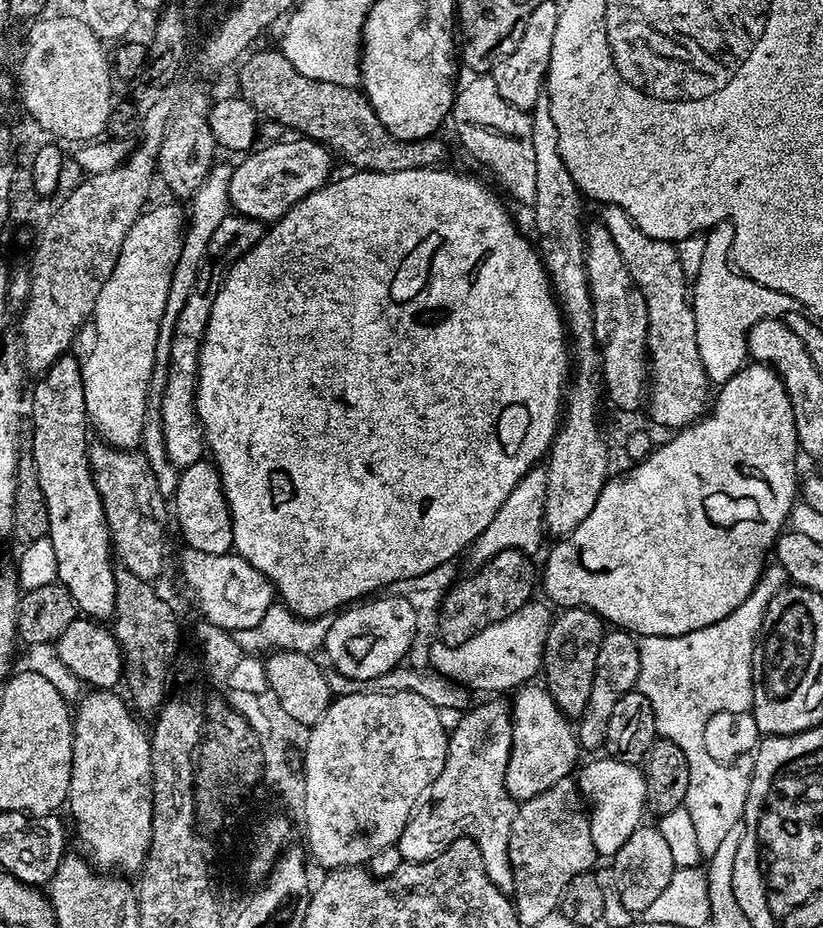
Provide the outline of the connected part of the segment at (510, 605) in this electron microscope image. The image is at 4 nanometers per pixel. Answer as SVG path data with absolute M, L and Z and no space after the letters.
M511 548L483 561L473 576L453 583L440 603L439 643L466 642L474 638L474 634L486 630L486 626L502 622L507 616L515 616L520 608L525 607L532 596L532 564L528 560L531 559L525 553Z

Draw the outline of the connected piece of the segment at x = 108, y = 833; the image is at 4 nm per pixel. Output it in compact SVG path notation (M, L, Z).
M88 690L79 697L78 705L74 708L74 719L72 721L72 773L70 774L70 786L68 787L68 798L66 801L67 811L72 811L72 820L76 823L76 832L80 835L80 844L83 855L97 869L115 870L120 874L139 873L144 866L144 859L148 857L148 847L150 846L150 830L152 829L152 763L150 762L150 750L152 742L147 731L140 729L138 721L132 717L133 709L126 703L123 695L115 696L117 693L112 690Z

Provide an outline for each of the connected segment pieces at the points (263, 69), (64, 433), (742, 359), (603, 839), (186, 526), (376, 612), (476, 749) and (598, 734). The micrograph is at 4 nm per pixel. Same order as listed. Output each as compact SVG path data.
M279 49L255 52L249 53L239 65L237 91L261 117L266 116L296 131L293 133L297 135L318 141L357 171L393 173L433 168L445 161L446 146L439 137L400 141L390 135L359 89L311 80L297 71Z
M65 354L58 358L58 362L54 362L54 366L42 373L39 377L40 380L36 384L36 389L31 389L30 392L30 424L32 420L32 449L30 449L30 455L34 463L36 464L36 473L38 474L38 482L42 486L42 494L46 498L46 510L48 511L48 534L47 538L50 543L53 544L54 557L57 558L57 574L56 580L63 586L67 592L69 592L74 598L77 609L85 617L91 618L97 622L104 622L115 613L116 607L114 606L114 598L116 597L116 571L113 564L114 553L112 551L112 541L108 535L108 523L104 517L104 511L102 510L102 502L100 501L100 495L96 489L96 483L92 481L92 469L88 466L88 445L90 443L90 425L88 423L88 415L86 414L86 402L84 401L84 383L82 382L82 374L80 369L82 367L79 359L75 360L72 354Z
M717 226L711 229L703 240L704 253L700 256L700 273L696 276L696 284L694 280L692 312L696 316L700 362L709 381L719 386L739 372L749 359L748 331L752 329L754 322L769 319L770 293L761 284L746 282L745 277L734 270L729 260L732 233L727 227Z
M611 758L603 759L579 769L581 772L580 776L578 772L578 787L590 809L588 825L597 857L611 858L624 845L626 838L630 838L630 834L641 827L640 815L645 815L646 812L646 786L643 771L637 765Z
M208 458L199 460L198 462L194 462L194 466L186 466L177 476L180 477L176 480L176 508L174 504L174 524L177 524L177 526L180 527L180 536L184 539L183 543L194 550L200 550L202 554L226 554L227 552L232 552L232 515L230 514L228 503L224 497L224 487L220 481L220 472L217 470L215 463Z
M389 594L345 607L339 614L333 615L331 620L332 625L329 628L327 625L322 636L322 652L328 655L338 675L348 680L367 682L373 682L401 663L417 628L414 606L400 596Z
M488 698L485 704L472 708L456 724L456 729L451 729L448 737L448 753L446 766L442 766L442 774L434 778L434 782L416 799L416 807L412 810L412 817L406 822L402 830L398 847L401 861L419 862L430 860L440 851L442 846L447 846L454 840L461 840L463 836L470 838L476 844L477 850L482 854L482 862L490 882L508 894L512 892L512 867L508 857L508 843L510 830L516 817L517 801L509 796L504 789L503 775L484 776L484 756L500 756L506 758L512 749L512 713L509 705L503 699Z
M624 630L605 631L602 642L598 646L598 662L594 670L594 682L590 690L589 700L585 704L584 713L579 716L578 727L575 729L576 739L581 749L603 749L605 747L604 739L606 738L606 726L610 722L610 714L618 701L637 687L637 667L637 641Z

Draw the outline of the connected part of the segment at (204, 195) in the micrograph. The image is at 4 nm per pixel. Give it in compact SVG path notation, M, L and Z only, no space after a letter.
M215 165L207 178L204 180L204 187L199 188L196 192L192 204L192 216L187 221L184 230L184 245L178 254L178 262L174 266L174 274L170 278L170 294L166 294L166 310L162 314L162 322L160 323L160 333L158 334L158 349L167 349L172 331L174 330L174 322L178 318L178 310L182 310L182 306L186 306L186 298L190 294L190 290L194 290L194 282L200 273L200 264L204 257L208 254L208 243L210 242L210 234L214 234L214 230L218 230L218 222L222 222L222 218L229 211L229 178L231 173L226 167Z

